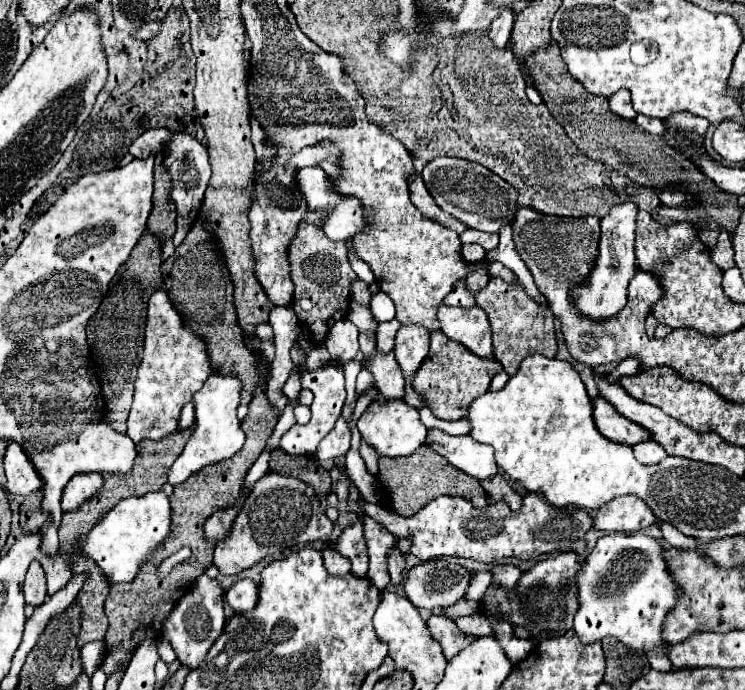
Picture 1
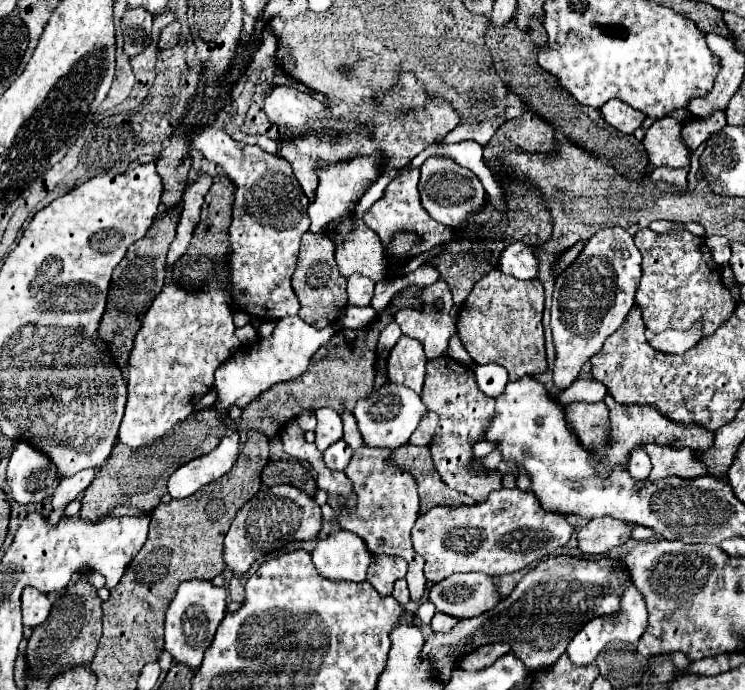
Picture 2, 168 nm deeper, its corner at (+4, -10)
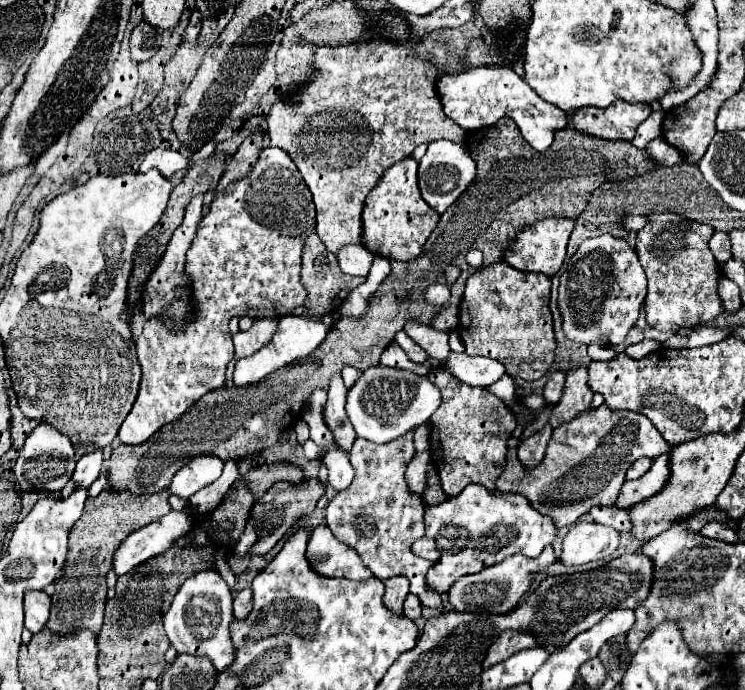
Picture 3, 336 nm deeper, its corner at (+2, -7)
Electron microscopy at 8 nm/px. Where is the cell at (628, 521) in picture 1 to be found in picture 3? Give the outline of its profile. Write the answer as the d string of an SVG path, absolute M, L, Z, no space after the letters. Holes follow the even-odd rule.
M577 523L563 539L561 561L565 565L583 565L609 557L619 547L619 531L599 523Z

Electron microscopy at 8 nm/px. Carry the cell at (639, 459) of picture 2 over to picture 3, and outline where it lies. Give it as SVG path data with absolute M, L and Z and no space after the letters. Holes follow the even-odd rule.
M641 457L641 459L637 459L637 461L631 465L631 469L627 471L627 479L637 479L637 477L645 475L645 473L649 471L651 463L653 463L653 459L649 459L649 457Z

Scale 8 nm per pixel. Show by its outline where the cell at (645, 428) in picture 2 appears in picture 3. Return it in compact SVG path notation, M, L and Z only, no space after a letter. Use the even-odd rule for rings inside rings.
M601 405L553 429L545 459L535 469L525 469L517 459L517 451L509 449L503 475L495 489L525 495L539 513L553 517L555 525L565 527L575 523L593 505L615 505L625 483L625 473L633 461L639 457L655 459L663 453L671 453L671 449L673 445L663 439L645 415L635 411L611 411L607 405Z

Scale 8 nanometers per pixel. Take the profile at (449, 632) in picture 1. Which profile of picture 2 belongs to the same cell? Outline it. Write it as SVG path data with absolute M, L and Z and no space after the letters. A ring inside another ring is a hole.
M487 644L487 646L477 648L473 654L465 656L461 660L461 668L463 670L481 670L481 668L487 668L497 658L501 658L501 656L505 656L509 652L511 652L509 644Z

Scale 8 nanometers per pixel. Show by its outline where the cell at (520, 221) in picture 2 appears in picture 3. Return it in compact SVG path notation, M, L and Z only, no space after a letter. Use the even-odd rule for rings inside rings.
M509 117L491 127L469 131L465 143L477 163L475 183L443 213L433 235L427 239L423 253L415 261L391 263L393 271L379 285L365 317L341 317L329 329L329 335L319 349L251 387L221 387L203 395L191 409L187 409L187 413L183 413L183 417L179 417L179 421L159 429L159 433L143 445L115 447L107 471L111 491L125 489L133 495L153 495L167 489L171 477L197 455L215 453L223 459L241 459L249 449L257 451L275 445L283 429L287 425L293 427L301 419L301 409L305 407L307 397L315 389L327 391L329 379L341 375L345 365L351 365L357 371L377 367L383 349L393 341L395 333L403 329L405 321L417 319L421 323L431 323L441 307L425 301L423 293L429 285L445 283L451 291L449 305L459 305L467 277L487 265L505 261L505 251L513 247L515 237L523 227L549 217L575 219L585 209L587 197L595 187L655 167L653 161L647 161L643 149L633 147L629 141L607 141L579 133L571 127L555 131L549 149L535 151L523 139L517 123ZM471 249L483 253L483 263L479 267L467 263L465 255ZM449 265L461 269L461 275L453 283L445 281L445 269Z

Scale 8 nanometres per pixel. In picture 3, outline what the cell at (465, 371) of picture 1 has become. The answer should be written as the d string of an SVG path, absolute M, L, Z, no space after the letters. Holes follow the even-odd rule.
M445 367L431 369L427 379L441 391L441 405L435 411L435 417L431 417L429 453L437 465L443 491L449 497L455 497L469 483L479 483L487 489L495 489L495 483L505 467L505 443L517 425L515 415L493 393L465 385Z

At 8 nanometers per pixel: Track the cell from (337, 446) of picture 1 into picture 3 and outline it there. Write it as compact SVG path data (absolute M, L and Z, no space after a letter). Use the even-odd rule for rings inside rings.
M331 449L325 457L323 457L323 465L329 471L329 485L333 485L337 491L347 489L347 485L351 485L353 481L353 469L349 463L349 453L345 453L343 449Z

